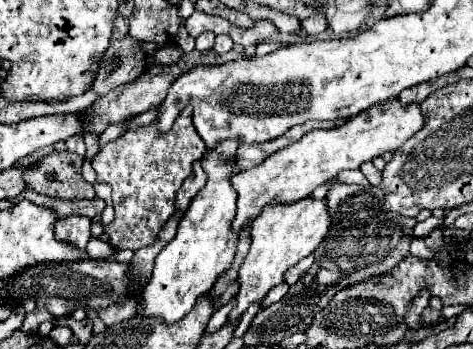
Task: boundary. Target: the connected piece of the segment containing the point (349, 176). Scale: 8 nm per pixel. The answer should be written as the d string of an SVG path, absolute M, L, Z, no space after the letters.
M360 169L357 170L345 170L341 171L335 177L336 183L338 184L349 184L349 185L363 185L363 186L369 186L369 182L366 179L366 177L363 175L363 173L360 171Z

